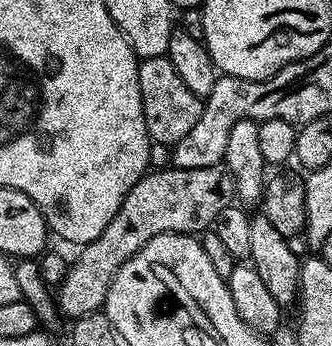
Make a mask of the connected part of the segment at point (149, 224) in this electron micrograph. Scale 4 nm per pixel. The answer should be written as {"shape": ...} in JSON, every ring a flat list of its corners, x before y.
{"shape":[[223,165,216,167,153,169,128,192,116,215,100,232,99,238,83,245,56,292,59,313,70,320,99,311,106,302,108,288,116,270,132,254,138,253,152,238,162,233,197,235,209,229,220,211,235,199,234,180]]}

